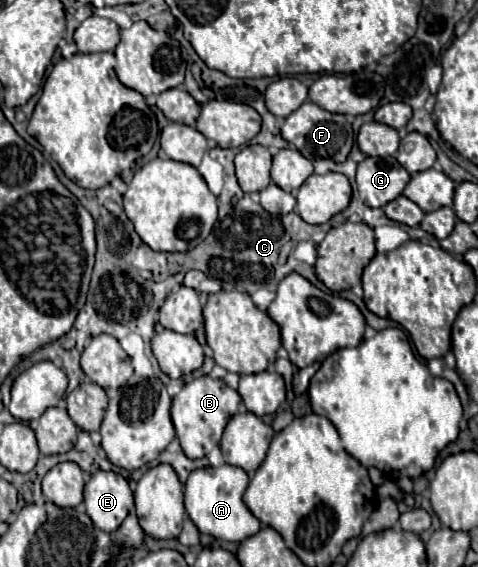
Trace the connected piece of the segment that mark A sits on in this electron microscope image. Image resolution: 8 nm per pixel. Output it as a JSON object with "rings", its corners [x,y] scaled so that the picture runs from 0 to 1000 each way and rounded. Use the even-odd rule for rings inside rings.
{"rings":[[[467,818],[458,825],[416,825],[387,850],[387,899],[416,938],[475,956],[508,956],[546,935],[546,921],[508,889],[521,843],[500,822]]]}

